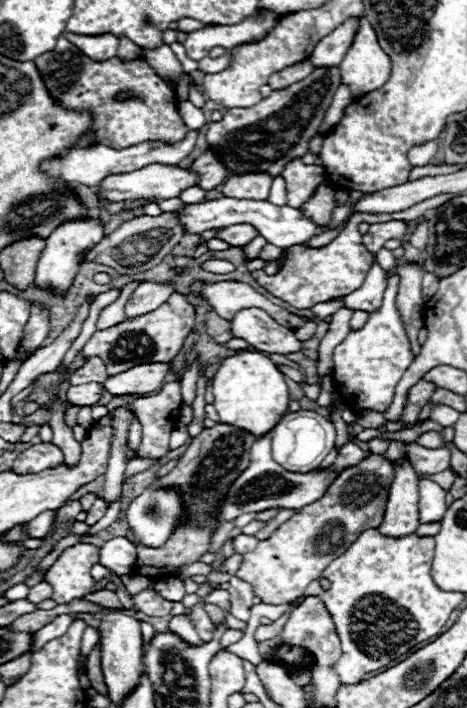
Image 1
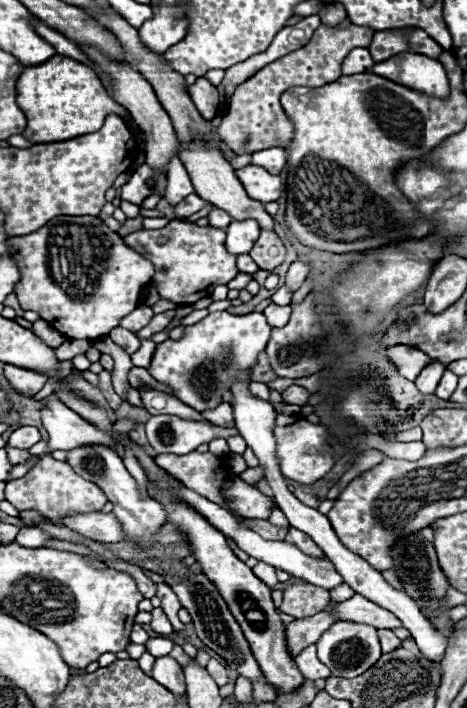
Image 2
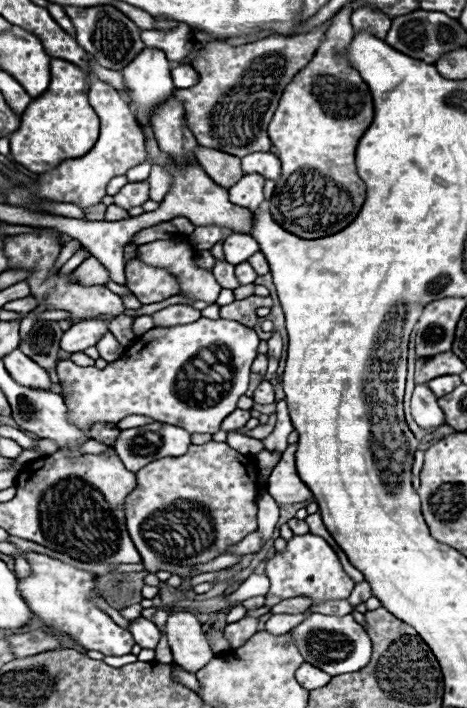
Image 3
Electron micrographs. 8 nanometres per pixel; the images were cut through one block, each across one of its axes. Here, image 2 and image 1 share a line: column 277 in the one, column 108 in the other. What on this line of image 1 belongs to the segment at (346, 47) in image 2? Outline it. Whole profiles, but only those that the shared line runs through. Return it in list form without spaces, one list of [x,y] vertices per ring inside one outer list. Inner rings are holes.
[[[60,36],[56,48],[50,50],[50,54],[40,54],[38,58],[34,58],[34,64],[38,66],[38,72],[42,76],[42,82],[48,88],[48,92],[62,108],[72,110],[72,112],[82,112],[82,110],[92,112],[92,118],[94,118],[92,130],[94,130],[94,138],[98,144],[106,144],[106,146],[114,146],[114,148],[136,146],[136,144],[150,142],[150,140],[162,140],[162,142],[172,144],[172,142],[182,142],[188,134],[188,128],[184,126],[184,122],[178,114],[178,100],[176,100],[174,90],[144,60],[124,62],[114,56],[108,62],[94,62],[94,60],[86,58],[82,54],[82,50],[78,50],[74,44],[70,44],[64,36]],[[118,92],[134,92],[136,98],[116,100]]]

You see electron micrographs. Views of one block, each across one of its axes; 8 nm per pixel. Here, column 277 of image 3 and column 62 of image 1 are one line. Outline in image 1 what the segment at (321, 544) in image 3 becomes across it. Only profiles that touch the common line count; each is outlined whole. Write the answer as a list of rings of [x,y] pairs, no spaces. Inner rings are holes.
[[[76,544],[72,548],[66,548],[46,574],[46,582],[50,582],[54,588],[52,600],[58,604],[68,604],[88,594],[94,586],[94,580],[90,576],[94,562],[98,562],[96,546]]]

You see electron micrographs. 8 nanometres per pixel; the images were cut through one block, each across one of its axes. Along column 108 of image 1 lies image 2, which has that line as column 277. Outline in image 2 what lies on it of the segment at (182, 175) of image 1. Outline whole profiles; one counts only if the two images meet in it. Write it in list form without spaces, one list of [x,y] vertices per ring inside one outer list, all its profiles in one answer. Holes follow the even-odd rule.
[[[260,166],[240,168],[240,170],[236,170],[236,176],[244,184],[248,196],[262,204],[276,202],[282,194],[282,178],[270,174],[268,170],[260,168]]]

